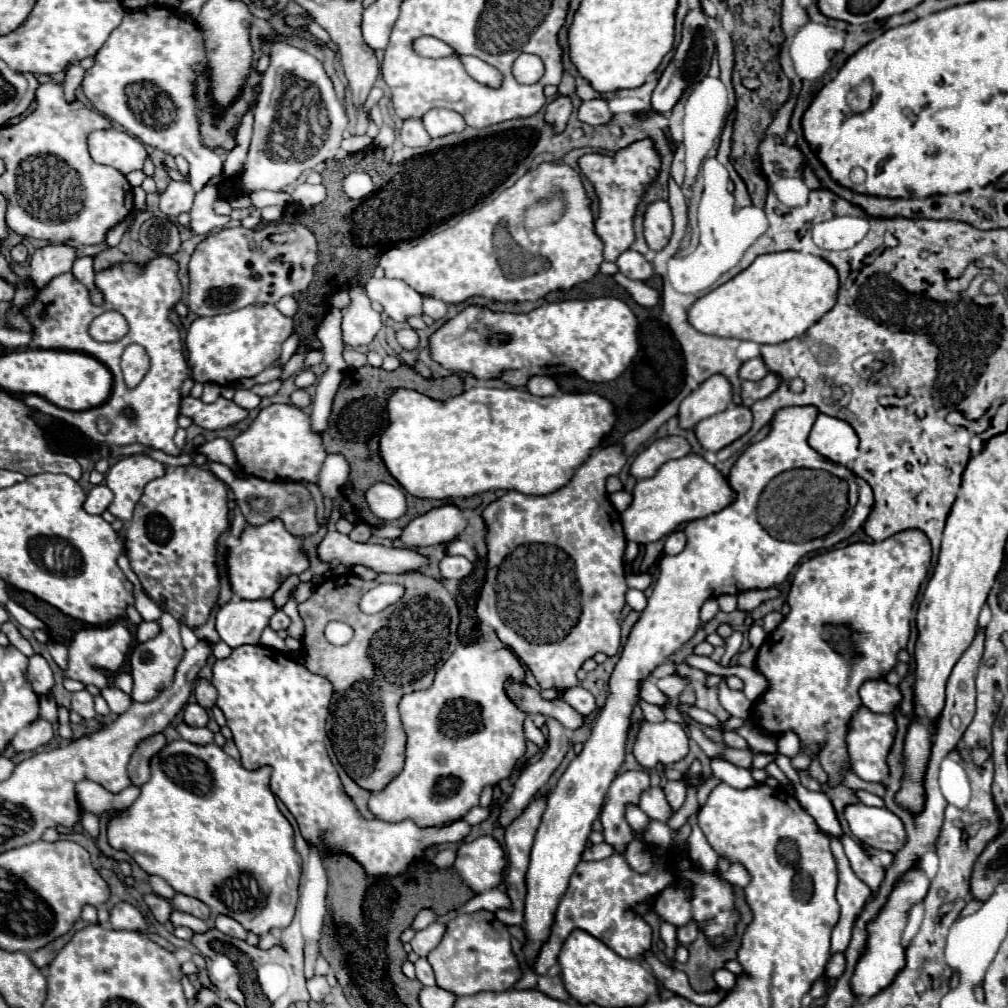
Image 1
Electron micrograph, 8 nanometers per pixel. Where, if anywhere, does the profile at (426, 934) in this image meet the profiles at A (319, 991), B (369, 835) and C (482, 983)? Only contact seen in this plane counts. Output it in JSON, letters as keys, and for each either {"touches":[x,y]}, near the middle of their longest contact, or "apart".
{"A":"apart","B":"apart","C":{"touches":[440,941]}}

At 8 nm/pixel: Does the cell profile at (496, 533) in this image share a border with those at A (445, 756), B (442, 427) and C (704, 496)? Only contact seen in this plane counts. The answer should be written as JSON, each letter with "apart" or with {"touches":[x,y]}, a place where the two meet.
{"A":{"touches":[517,656]},"B":{"touches":[561,485]},"C":{"touches":[622,527]}}

